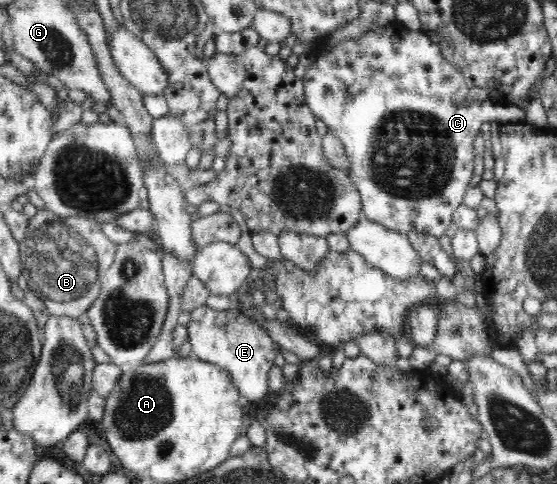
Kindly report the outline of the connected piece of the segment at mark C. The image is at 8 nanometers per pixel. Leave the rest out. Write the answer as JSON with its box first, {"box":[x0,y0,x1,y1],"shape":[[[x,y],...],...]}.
{"box":[301,20,525,238],"shape":[[[398,20],[392,21],[376,31],[368,31],[360,37],[344,39],[342,43],[334,45],[324,56],[322,53],[318,56],[314,55],[310,66],[302,72],[301,81],[304,84],[304,96],[306,96],[308,107],[315,116],[326,123],[328,131],[332,132],[344,144],[346,155],[350,160],[349,176],[362,197],[362,213],[366,215],[368,220],[376,221],[392,231],[399,231],[401,234],[418,232],[437,238],[443,236],[453,222],[452,215],[463,204],[465,191],[474,175],[474,157],[476,157],[477,152],[472,144],[480,134],[482,124],[493,123],[497,125],[499,123],[524,122],[525,119],[524,109],[516,105],[494,104],[490,101],[475,102],[469,93],[470,87],[466,85],[462,74],[458,68],[443,57],[441,47],[421,31],[405,29]]]}

